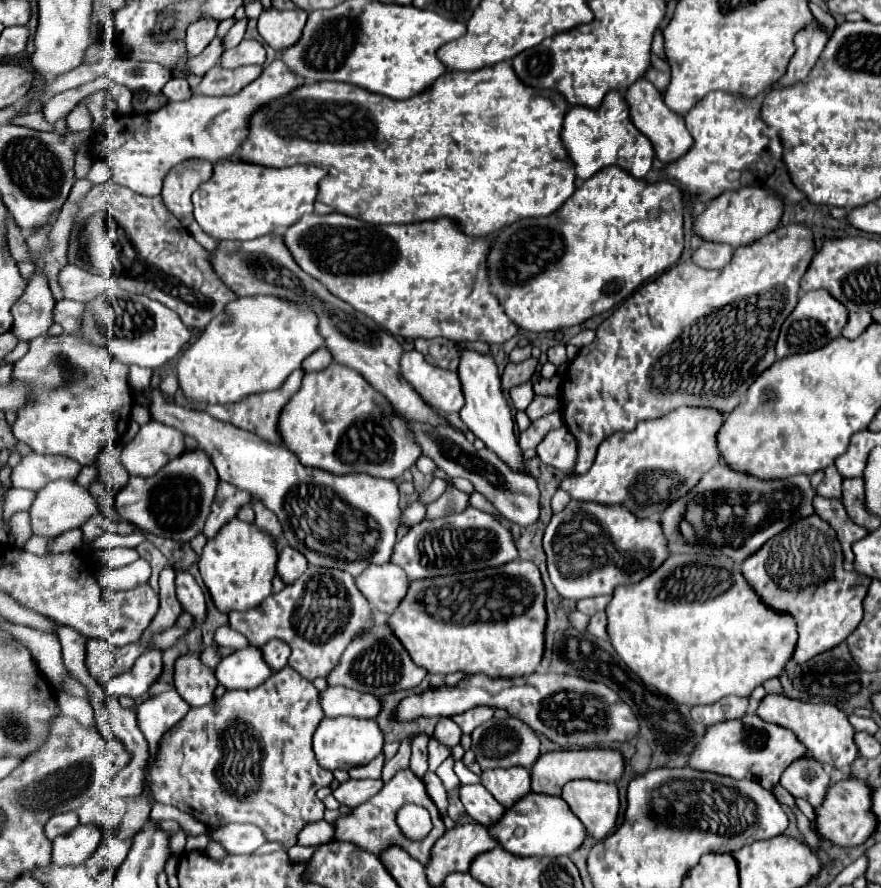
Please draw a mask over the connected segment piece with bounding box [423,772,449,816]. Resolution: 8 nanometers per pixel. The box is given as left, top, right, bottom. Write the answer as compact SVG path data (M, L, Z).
M427 772L427 774L423 776L423 784L425 784L425 788L427 788L429 798L435 802L439 814L441 814L441 816L447 816L447 806L449 806L449 804L447 804L447 792L445 792L441 780L437 778L437 774L435 774L435 772Z

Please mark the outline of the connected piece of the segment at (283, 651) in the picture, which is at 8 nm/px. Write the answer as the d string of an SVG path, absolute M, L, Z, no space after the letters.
M279 640L267 642L267 646L263 646L261 652L263 652L263 658L273 672L279 672L289 660L289 646L285 642L279 642Z

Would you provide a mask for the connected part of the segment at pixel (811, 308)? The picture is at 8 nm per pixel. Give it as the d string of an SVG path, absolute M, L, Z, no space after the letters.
M825 290L807 292L799 298L799 304L781 326L779 340L777 340L777 358L781 360L793 354L819 350L827 346L831 340L835 340L845 328L845 324L847 324L847 308L841 302L835 302L835 298L825 294Z

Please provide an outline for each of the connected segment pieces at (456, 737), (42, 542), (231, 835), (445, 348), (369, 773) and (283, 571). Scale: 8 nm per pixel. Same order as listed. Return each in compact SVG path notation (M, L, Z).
M441 718L435 726L435 734L433 734L441 744L453 748L455 744L459 744L461 740L461 730L455 726L455 722L451 722L451 718Z
M31 536L29 542L25 544L25 550L35 554L35 556L45 556L47 554L47 542L51 542L49 538L35 538Z
M253 824L221 826L213 832L211 840L221 842L229 854L253 854L259 846L267 842L263 830Z
M417 338L415 350L419 350L425 356L425 360L433 366L439 366L443 370L457 370L459 352L455 344L447 338L431 338L431 340Z
M375 758L375 762L369 762L367 766L357 766L355 770L349 770L349 776L351 778L379 778L381 774L381 768L383 768L383 758Z
M283 546L283 550L279 552L279 562L277 562L277 574L283 578L283 582L285 584L295 582L305 570L307 570L305 556L293 550L291 546Z

